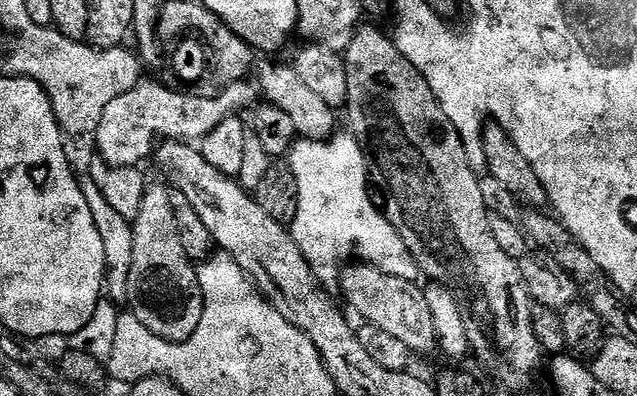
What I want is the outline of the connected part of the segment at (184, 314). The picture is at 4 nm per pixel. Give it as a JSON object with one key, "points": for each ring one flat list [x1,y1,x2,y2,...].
{"points":[[152,182,148,186,139,216,133,221,133,259,129,270,128,287,125,298,131,302,130,314,139,318,139,323,145,325,157,337,170,343,183,343,197,333,197,325,201,325,203,316,203,284,199,278,196,264,185,253,185,245,181,245,181,237,177,229,177,221,171,204,171,191,161,184]]}

